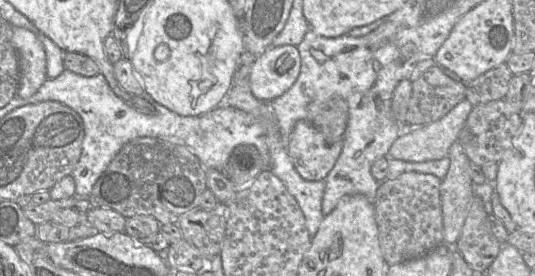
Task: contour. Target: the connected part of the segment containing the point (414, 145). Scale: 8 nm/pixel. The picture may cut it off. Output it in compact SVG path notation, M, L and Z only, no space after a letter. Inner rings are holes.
M464 99L438 121L419 127L410 127L409 130L400 133L385 157L407 162L424 162L447 157L451 145L459 139L472 108L473 105Z

